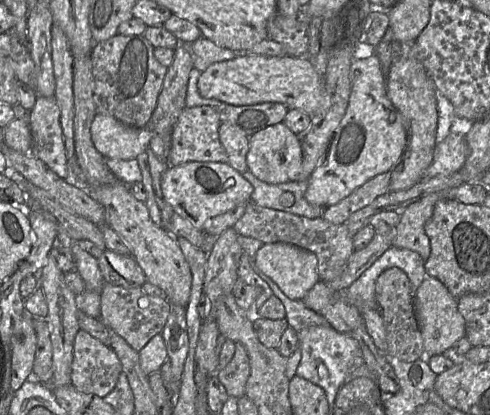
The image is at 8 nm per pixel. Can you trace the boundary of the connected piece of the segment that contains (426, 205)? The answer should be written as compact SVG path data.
M432 193L409 204L404 210L396 211L400 214L401 218L396 228L396 236L393 240L393 246L415 251L425 262L431 254L431 245L425 232L425 224L432 217L435 204L444 198L449 198L448 193Z

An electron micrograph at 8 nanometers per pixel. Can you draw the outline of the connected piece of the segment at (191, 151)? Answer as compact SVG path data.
M211 106L185 107L172 132L171 149L168 162L177 166L187 162L221 162L228 163L226 151L219 139L219 126L221 120Z

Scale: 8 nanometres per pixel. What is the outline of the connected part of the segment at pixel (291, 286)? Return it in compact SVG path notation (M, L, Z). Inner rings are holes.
M264 243L253 263L292 300L302 301L321 280L317 256L292 244Z

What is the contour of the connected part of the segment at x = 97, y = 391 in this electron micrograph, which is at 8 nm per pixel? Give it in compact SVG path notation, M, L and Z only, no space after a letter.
M79 329L73 356L71 380L76 390L102 399L114 390L122 365L109 346Z

